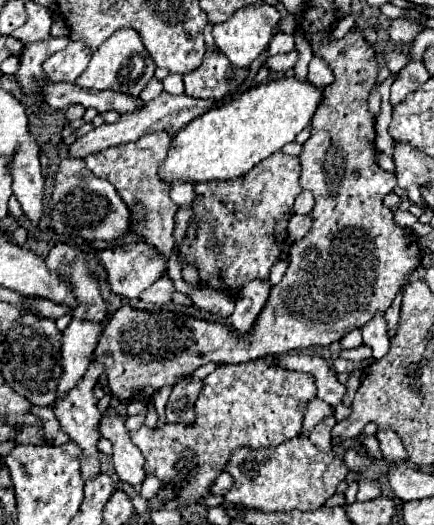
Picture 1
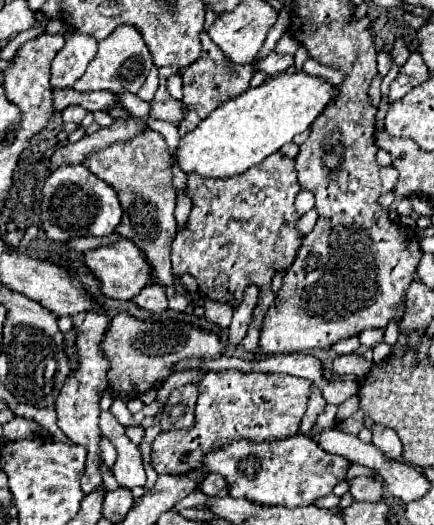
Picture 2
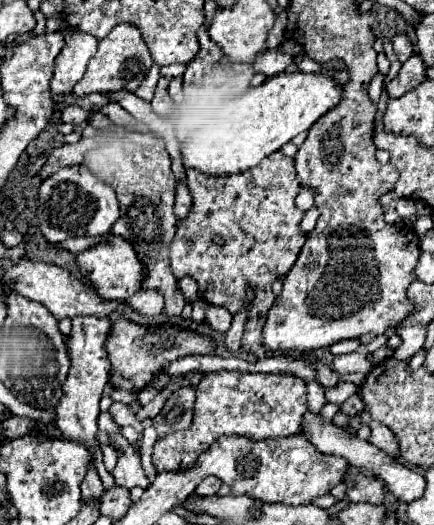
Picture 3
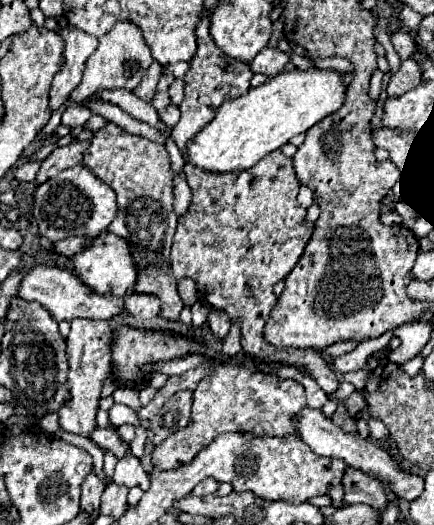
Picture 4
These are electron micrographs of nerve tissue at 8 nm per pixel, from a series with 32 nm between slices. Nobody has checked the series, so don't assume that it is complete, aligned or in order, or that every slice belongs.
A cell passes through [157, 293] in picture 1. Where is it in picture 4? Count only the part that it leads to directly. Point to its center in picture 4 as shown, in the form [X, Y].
[144, 307]

